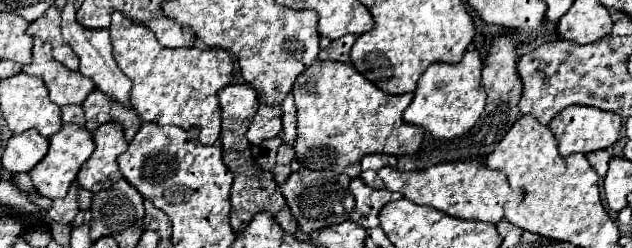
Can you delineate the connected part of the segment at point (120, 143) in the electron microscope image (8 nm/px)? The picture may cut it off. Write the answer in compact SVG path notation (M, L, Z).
M106 122L94 132L94 144L96 150L78 172L78 184L90 192L100 192L122 178L116 158L128 148L128 142L120 124Z

